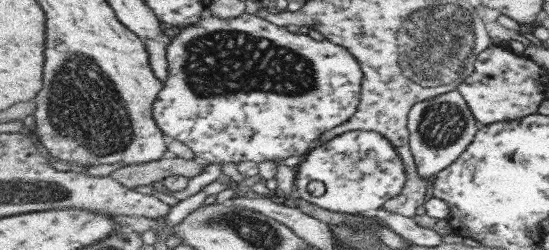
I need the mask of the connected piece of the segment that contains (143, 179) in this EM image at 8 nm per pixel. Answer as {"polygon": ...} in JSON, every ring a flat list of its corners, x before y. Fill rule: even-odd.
{"polygon":[[173,157,151,163,123,166,115,169,109,176,133,189,137,186,147,186,147,184,159,184,164,178,171,175,183,175,192,179,201,174,205,165,207,162,203,160,184,160]]}

